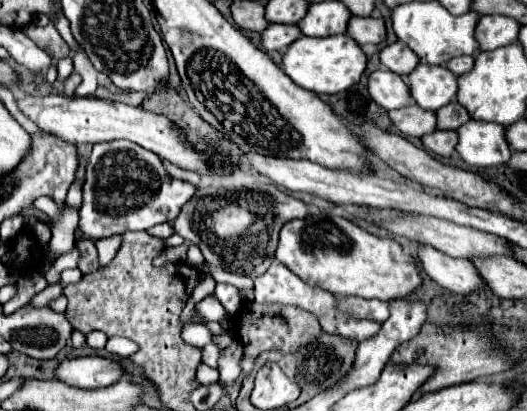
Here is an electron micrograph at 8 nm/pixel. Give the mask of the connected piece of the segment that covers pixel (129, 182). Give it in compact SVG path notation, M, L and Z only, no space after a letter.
M113 140L93 144L83 184L83 206L79 210L79 240L99 240L127 230L147 230L155 224L171 222L195 190L191 182L171 178L157 154L133 142Z

